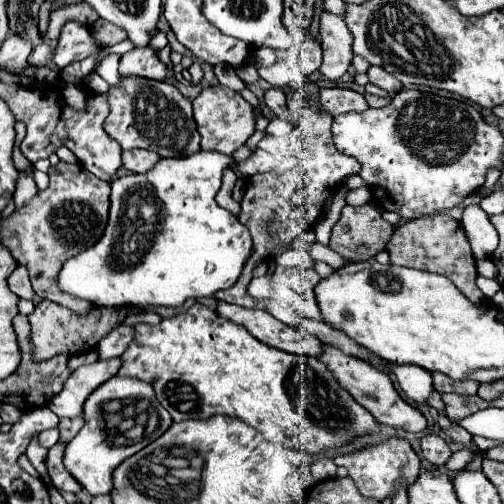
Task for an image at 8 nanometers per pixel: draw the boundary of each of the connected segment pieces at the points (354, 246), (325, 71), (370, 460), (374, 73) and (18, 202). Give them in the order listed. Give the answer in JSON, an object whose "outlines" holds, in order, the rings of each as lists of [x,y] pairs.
{"outlines":[[[[369,202],[359,206],[359,208],[353,208],[353,206],[345,206],[343,208],[343,214],[341,214],[341,220],[333,226],[333,232],[331,232],[331,240],[329,240],[329,246],[341,254],[343,258],[347,260],[371,260],[375,258],[381,250],[385,250],[391,234],[393,234],[395,226],[389,224],[387,220],[381,218],[381,212],[371,206]]],[[[323,10],[319,20],[319,38],[323,46],[321,74],[329,80],[339,80],[347,72],[353,58],[351,32],[347,30],[343,18]]],[[[389,438],[381,444],[371,444],[361,450],[355,450],[349,456],[337,456],[335,464],[345,466],[349,470],[349,476],[355,480],[355,484],[363,496],[371,496],[377,500],[383,500],[385,496],[393,494],[393,482],[399,476],[407,478],[407,484],[411,484],[419,474],[419,456],[411,448],[409,440],[405,440],[405,438]]],[[[369,66],[367,70],[367,76],[369,76],[369,82],[391,92],[391,90],[401,90],[401,82],[395,80],[389,72],[385,72],[381,66]]],[[[33,170],[21,172],[19,178],[17,178],[17,184],[15,184],[15,194],[13,194],[15,208],[19,210],[21,206],[25,206],[25,204],[29,202],[29,198],[33,198],[35,194],[39,194],[39,188],[37,188],[37,184],[35,184]]]]}

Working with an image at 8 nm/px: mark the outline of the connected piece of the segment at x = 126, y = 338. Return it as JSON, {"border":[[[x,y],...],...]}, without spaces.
{"border":[[[117,326],[115,330],[111,330],[95,348],[99,360],[107,360],[107,358],[117,358],[121,356],[129,342],[133,340],[133,328],[131,326]]]}

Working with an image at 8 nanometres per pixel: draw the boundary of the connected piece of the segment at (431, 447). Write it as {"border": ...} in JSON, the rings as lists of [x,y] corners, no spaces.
{"border":[[[427,434],[421,438],[421,450],[423,450],[423,456],[431,464],[437,464],[437,466],[443,466],[451,458],[449,444],[441,436],[435,436],[435,434]]]}

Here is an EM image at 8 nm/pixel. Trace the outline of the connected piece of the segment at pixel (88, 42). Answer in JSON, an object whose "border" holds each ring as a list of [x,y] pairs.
{"border":[[[67,22],[61,28],[61,36],[53,52],[53,62],[59,70],[63,70],[71,62],[83,60],[97,52],[99,52],[99,46],[93,42],[89,28],[79,22]]]}

